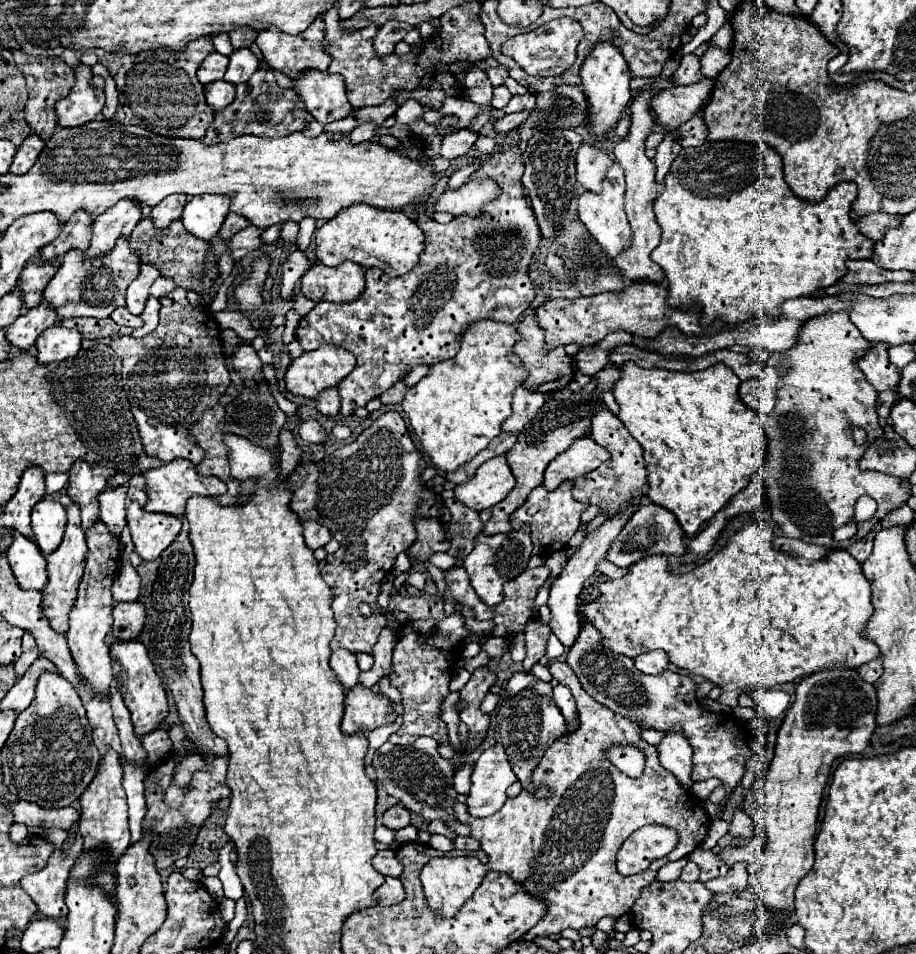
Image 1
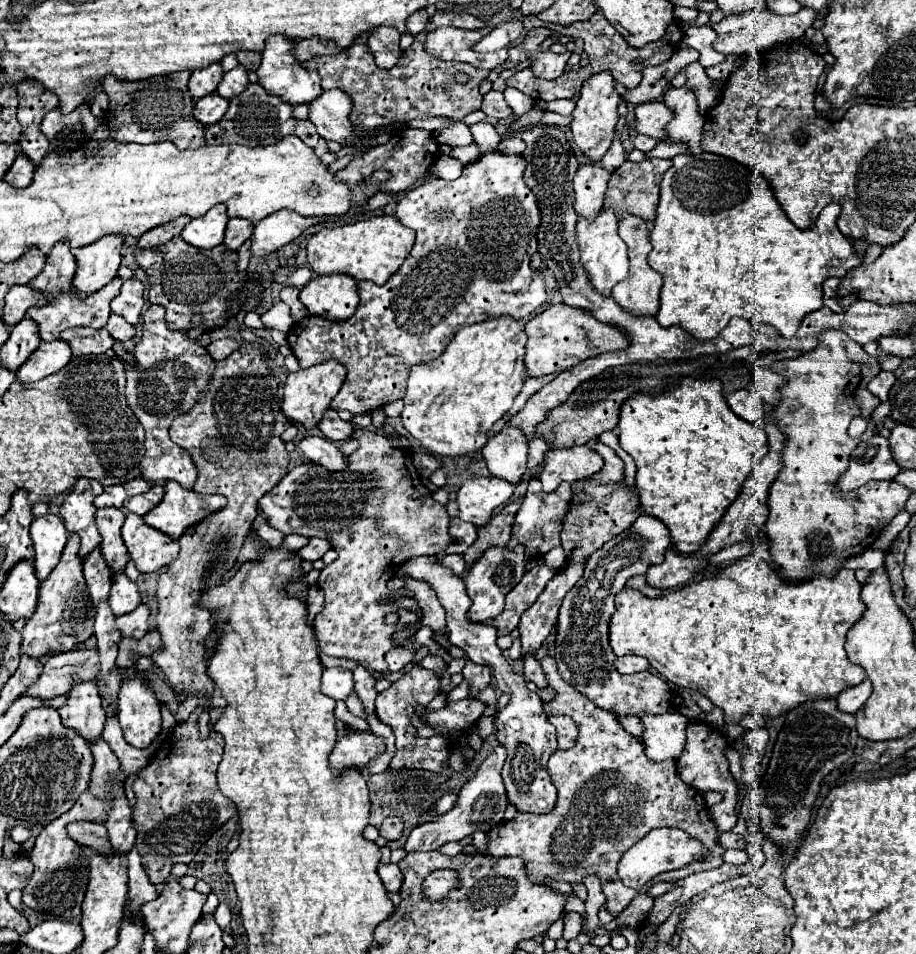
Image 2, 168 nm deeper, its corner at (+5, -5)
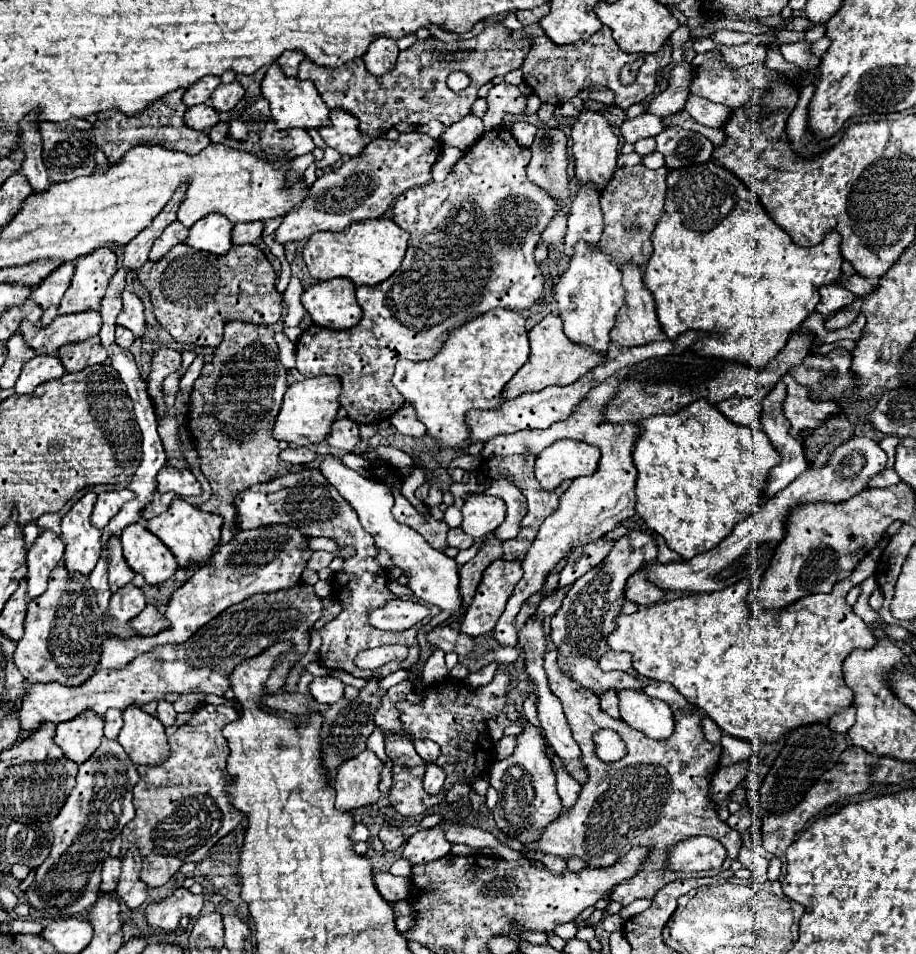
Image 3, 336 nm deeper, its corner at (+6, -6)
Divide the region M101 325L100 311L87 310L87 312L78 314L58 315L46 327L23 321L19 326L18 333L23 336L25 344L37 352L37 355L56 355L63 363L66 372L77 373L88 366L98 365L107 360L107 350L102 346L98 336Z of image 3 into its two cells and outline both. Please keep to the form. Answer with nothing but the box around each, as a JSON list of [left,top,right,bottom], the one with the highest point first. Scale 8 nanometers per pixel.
[[18,310,101,355],[56,336,108,373]]

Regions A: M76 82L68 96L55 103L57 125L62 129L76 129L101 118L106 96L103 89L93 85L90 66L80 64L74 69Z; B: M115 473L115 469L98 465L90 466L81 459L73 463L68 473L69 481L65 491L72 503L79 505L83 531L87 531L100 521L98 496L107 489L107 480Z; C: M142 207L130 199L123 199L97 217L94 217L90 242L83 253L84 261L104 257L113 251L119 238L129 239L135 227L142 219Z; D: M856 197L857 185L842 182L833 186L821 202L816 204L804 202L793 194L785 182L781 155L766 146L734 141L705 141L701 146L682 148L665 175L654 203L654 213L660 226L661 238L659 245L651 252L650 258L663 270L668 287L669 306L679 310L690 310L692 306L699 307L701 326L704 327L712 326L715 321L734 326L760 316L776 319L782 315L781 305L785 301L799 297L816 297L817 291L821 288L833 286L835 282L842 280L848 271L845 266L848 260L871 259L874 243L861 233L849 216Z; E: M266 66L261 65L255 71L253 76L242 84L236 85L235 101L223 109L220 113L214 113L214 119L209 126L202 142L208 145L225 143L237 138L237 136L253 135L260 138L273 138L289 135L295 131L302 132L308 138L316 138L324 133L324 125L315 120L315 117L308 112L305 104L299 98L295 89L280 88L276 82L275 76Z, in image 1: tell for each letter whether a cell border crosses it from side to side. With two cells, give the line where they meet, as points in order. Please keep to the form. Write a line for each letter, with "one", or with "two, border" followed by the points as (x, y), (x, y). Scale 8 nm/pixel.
A: one
B: one
C: one
D: one
E: one

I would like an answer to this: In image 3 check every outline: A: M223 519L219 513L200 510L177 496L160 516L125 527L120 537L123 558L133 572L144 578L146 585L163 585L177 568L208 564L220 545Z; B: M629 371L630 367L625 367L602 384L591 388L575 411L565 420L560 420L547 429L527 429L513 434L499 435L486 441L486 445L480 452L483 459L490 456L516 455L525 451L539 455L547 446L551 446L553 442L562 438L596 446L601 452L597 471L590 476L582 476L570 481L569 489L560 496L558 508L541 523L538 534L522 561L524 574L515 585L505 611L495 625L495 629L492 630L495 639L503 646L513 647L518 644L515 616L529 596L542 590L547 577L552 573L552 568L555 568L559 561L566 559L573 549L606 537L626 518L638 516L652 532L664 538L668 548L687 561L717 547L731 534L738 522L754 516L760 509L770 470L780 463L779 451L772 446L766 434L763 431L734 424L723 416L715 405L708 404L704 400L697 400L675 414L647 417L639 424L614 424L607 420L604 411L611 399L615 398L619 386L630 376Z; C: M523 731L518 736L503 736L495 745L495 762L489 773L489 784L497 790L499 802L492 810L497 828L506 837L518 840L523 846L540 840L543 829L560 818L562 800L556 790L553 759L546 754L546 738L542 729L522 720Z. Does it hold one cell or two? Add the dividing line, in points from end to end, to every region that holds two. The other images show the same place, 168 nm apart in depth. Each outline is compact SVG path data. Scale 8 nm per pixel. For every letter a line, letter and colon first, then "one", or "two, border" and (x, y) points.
A: two, border (145, 522), (146, 528), (171, 552), (179, 567)
B: two, border (639, 424), (639, 434), (631, 452), (637, 473), (634, 487), (636, 514)
C: two, border (517, 736), (517, 743), (513, 751), (506, 757), (495, 761)

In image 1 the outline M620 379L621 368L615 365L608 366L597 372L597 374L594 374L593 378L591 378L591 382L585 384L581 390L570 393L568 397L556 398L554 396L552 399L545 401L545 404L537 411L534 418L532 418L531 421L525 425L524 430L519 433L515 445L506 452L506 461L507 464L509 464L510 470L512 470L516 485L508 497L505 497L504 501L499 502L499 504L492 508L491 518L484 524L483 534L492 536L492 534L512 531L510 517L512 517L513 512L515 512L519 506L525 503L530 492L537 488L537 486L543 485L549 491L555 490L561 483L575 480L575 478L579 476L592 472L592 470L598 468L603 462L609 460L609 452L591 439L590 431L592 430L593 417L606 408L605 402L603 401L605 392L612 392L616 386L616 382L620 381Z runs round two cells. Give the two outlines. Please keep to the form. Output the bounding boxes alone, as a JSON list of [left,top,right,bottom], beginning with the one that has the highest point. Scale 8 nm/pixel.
[[483,365,621,536],[543,437,610,491]]

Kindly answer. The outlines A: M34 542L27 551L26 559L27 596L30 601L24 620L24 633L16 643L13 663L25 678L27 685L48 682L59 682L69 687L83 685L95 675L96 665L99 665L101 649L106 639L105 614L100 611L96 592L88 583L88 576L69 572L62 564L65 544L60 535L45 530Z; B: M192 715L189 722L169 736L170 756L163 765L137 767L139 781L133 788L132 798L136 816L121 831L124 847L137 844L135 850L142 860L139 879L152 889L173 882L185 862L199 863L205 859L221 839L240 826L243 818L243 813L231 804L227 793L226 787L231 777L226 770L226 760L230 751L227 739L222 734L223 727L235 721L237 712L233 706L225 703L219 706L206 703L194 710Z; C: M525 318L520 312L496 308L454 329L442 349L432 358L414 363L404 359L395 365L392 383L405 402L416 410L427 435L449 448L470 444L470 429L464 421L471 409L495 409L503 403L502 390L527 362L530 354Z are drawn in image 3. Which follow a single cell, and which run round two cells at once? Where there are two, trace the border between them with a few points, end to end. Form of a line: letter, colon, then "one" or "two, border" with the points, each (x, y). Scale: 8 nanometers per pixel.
A: two, border (61, 564), (57, 565), (50, 572), (46, 588), (39, 595), (30, 599)
B: one
C: one

